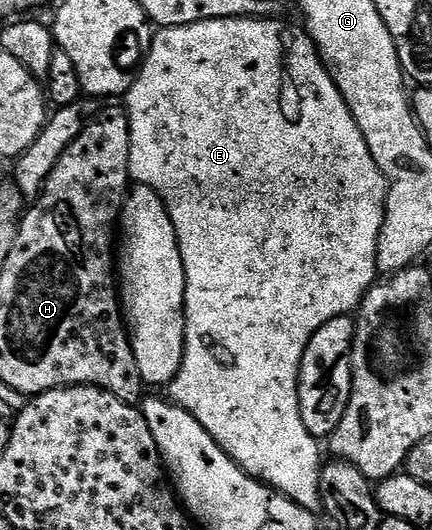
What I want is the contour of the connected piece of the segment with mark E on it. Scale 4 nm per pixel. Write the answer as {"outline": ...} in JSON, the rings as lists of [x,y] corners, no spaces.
{"outline":[[[225,18],[224,20],[204,20],[187,26],[164,26],[155,33],[150,49],[146,51],[146,57],[140,63],[134,82],[130,85],[125,95],[124,109],[130,115],[130,177],[139,186],[147,186],[156,191],[162,197],[162,203],[166,205],[166,211],[170,214],[172,224],[176,228],[176,236],[180,244],[180,256],[184,260],[184,272],[186,273],[186,343],[184,344],[184,360],[180,364],[180,372],[170,381],[168,387],[169,401],[175,406],[184,408],[196,420],[200,420],[202,427],[224,448],[224,452],[246,474],[266,483],[271,490],[277,490],[279,494],[286,495],[296,504],[300,504],[305,510],[317,511],[322,504],[320,488],[320,472],[324,465],[324,457],[318,451],[319,439],[313,438],[304,428],[304,420],[300,416],[300,404],[298,403],[298,373],[302,367],[302,357],[316,332],[328,324],[333,318],[345,318],[351,312],[357,311],[363,298],[366,297],[371,286],[379,277],[378,265],[376,264],[376,252],[380,244],[380,228],[384,228],[384,216],[386,215],[386,177],[380,172],[376,160],[372,160],[372,152],[332,76],[326,71],[322,58],[318,55],[318,48],[314,45],[309,34],[301,25],[289,26],[286,22],[278,22],[274,18]]]}

